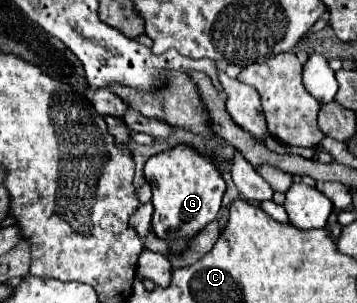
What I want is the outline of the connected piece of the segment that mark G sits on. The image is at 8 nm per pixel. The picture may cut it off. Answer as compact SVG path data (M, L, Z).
M177 146L169 152L155 154L145 164L145 178L153 190L153 220L151 228L157 238L167 242L169 254L179 256L183 250L189 248L189 242L217 218L221 208L221 198L225 192L225 182L215 168L215 164L201 156L199 152Z

